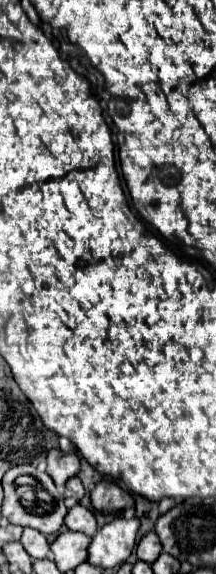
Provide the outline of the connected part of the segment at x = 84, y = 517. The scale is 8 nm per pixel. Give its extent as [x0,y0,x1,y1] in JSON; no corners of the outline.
[66,505,98,537]

